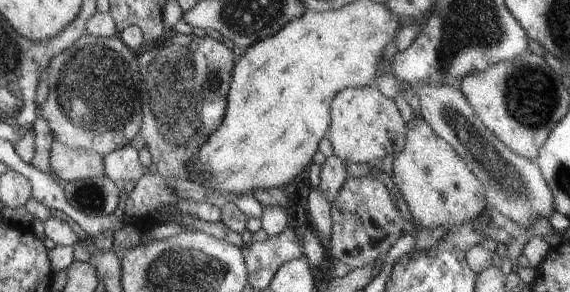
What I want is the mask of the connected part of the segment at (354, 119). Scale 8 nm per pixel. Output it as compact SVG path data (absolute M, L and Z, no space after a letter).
M376 86L343 88L330 102L332 117L328 138L334 155L349 163L368 164L372 160L390 160L405 148L407 123L400 115L394 99L386 98Z

